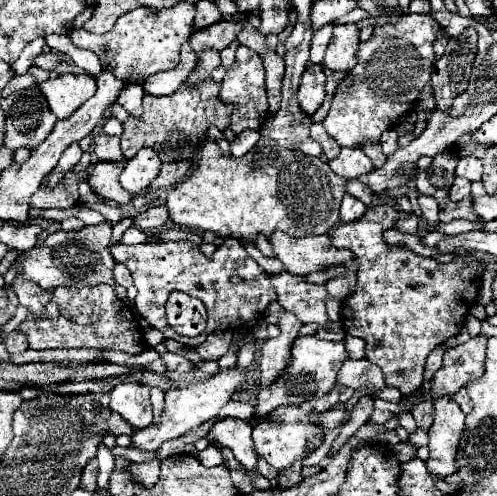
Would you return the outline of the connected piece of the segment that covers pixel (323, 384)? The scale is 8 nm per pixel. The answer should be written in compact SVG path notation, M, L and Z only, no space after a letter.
M308 335L308 337L300 337L294 341L292 357L294 357L292 367L288 367L288 371L280 375L280 383L276 383L272 391L260 391L258 403L256 403L256 419L252 421L252 425L262 423L276 407L300 405L302 401L324 397L330 391L330 387L336 383L336 373L340 369L340 363L348 359L348 351L342 341L324 341L324 339L316 339Z

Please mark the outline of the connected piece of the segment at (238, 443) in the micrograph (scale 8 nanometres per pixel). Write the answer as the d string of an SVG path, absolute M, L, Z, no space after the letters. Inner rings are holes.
M220 419L214 423L211 431L207 434L206 439L212 444L215 441L222 446L230 448L234 456L244 467L250 471L256 469L256 449L252 443L252 427L246 421L240 419Z

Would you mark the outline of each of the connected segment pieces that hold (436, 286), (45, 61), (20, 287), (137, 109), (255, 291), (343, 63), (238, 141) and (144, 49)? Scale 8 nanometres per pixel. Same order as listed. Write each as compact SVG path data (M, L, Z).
M392 205L370 207L358 221L340 223L332 231L332 243L348 247L360 261L356 291L342 305L342 327L366 341L366 359L382 369L386 385L408 395L422 385L426 355L462 331L464 317L478 295L480 273L464 265L460 257L452 263L438 263L410 249L386 245L382 233L398 215Z
M40 53L36 59L34 59L34 65L36 67L42 67L46 71L54 71L58 65L60 65L60 59L54 55L54 53Z
M20 273L14 277L12 291L16 293L20 305L26 307L28 313L32 313L32 315L40 315L44 311L44 307L48 305L50 297L54 295L54 289L42 289L38 283L28 281Z
M128 83L128 87L124 87L124 91L120 93L120 99L116 99L132 117L142 117L144 109L142 109L142 99L144 99L144 89L140 83Z
M224 239L214 251L212 259L206 259L200 247L192 241L170 241L170 243L138 243L138 245L112 245L112 257L126 265L134 277L138 289L136 309L150 323L150 327L172 339L188 339L176 335L164 315L164 303L172 291L184 291L192 297L204 301L208 309L208 327L204 335L216 331L218 327L244 327L248 323L260 321L266 309L276 301L276 289L272 287L272 277L246 253L246 247L238 239Z
M336 25L332 39L326 47L324 67L330 71L346 71L356 65L358 51L358 27L356 25Z
M246 129L242 131L240 135L236 135L236 139L230 143L230 149L232 149L232 155L234 157L242 157L246 155L260 139L260 131L254 131L254 129Z
M176 3L174 7L166 9L136 7L128 15L122 15L112 27L112 31L104 33L102 37L90 37L90 33L82 31L82 39L79 33L77 39L77 29L72 29L68 36L76 47L94 51L102 63L102 69L112 71L114 75L144 75L146 79L152 73L178 65L180 47L190 37L194 13L196 9L192 3Z

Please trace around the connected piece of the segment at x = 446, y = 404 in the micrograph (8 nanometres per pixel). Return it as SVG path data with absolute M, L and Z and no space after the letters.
M442 395L434 401L432 417L434 423L428 429L430 457L426 461L426 467L432 477L444 479L446 475L456 471L454 457L460 431L464 429L464 413L450 395Z

